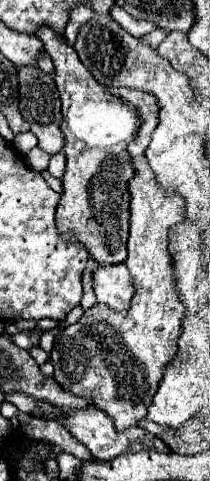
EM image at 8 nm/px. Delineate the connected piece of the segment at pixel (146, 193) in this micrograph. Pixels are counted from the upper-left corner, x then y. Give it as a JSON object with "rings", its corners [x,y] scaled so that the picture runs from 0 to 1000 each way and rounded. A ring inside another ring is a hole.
{"rings":[[[500,181],[500,189],[633,218],[671,243],[652,289],[605,306],[643,364],[614,376],[614,534],[595,551],[643,584],[643,617],[624,647],[567,651],[481,630],[414,642],[357,676],[329,676],[262,701],[243,751],[262,763],[252,784],[319,813],[433,830],[462,850],[538,867],[538,879],[567,896],[595,896],[700,863],[700,846],[776,784],[776,767],[843,730],[881,634],[852,622],[843,584],[824,572],[824,538],[795,522],[795,484],[814,468],[843,468],[881,455],[881,430],[862,405],[786,401],[690,331],[690,310],[719,293],[729,268],[748,264],[738,202],[605,181]]]}

